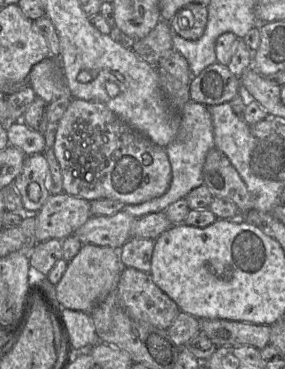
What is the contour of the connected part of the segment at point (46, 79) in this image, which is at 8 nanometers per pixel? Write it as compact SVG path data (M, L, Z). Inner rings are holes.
M48 56L33 65L27 77L27 82L36 96L47 104L65 94L70 94L58 57Z

